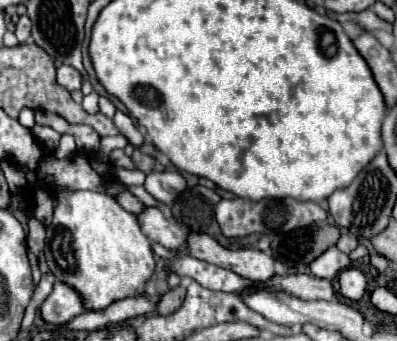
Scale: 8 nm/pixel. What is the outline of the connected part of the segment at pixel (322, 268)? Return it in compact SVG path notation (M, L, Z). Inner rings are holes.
M329 247L325 253L321 253L315 261L311 261L311 273L321 279L333 279L341 269L349 267L351 259L347 253L341 253L337 247Z

